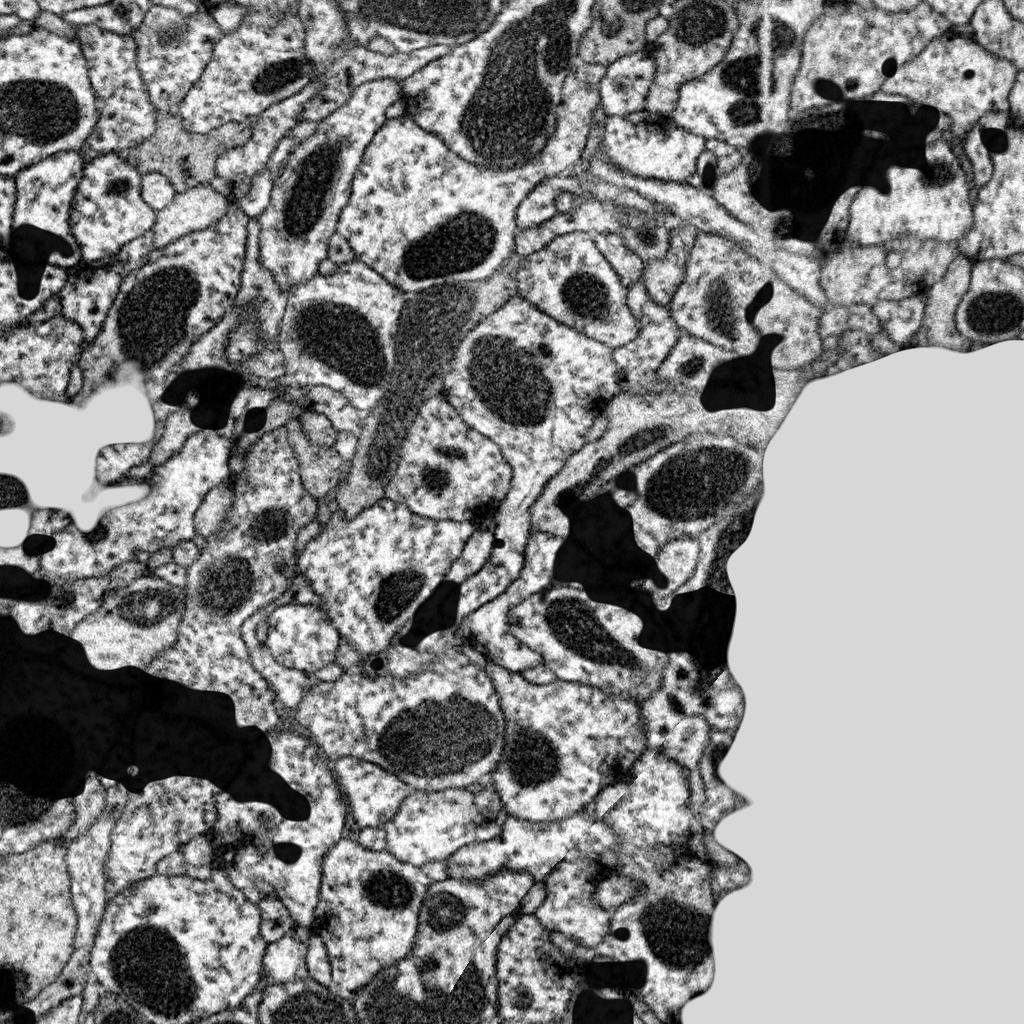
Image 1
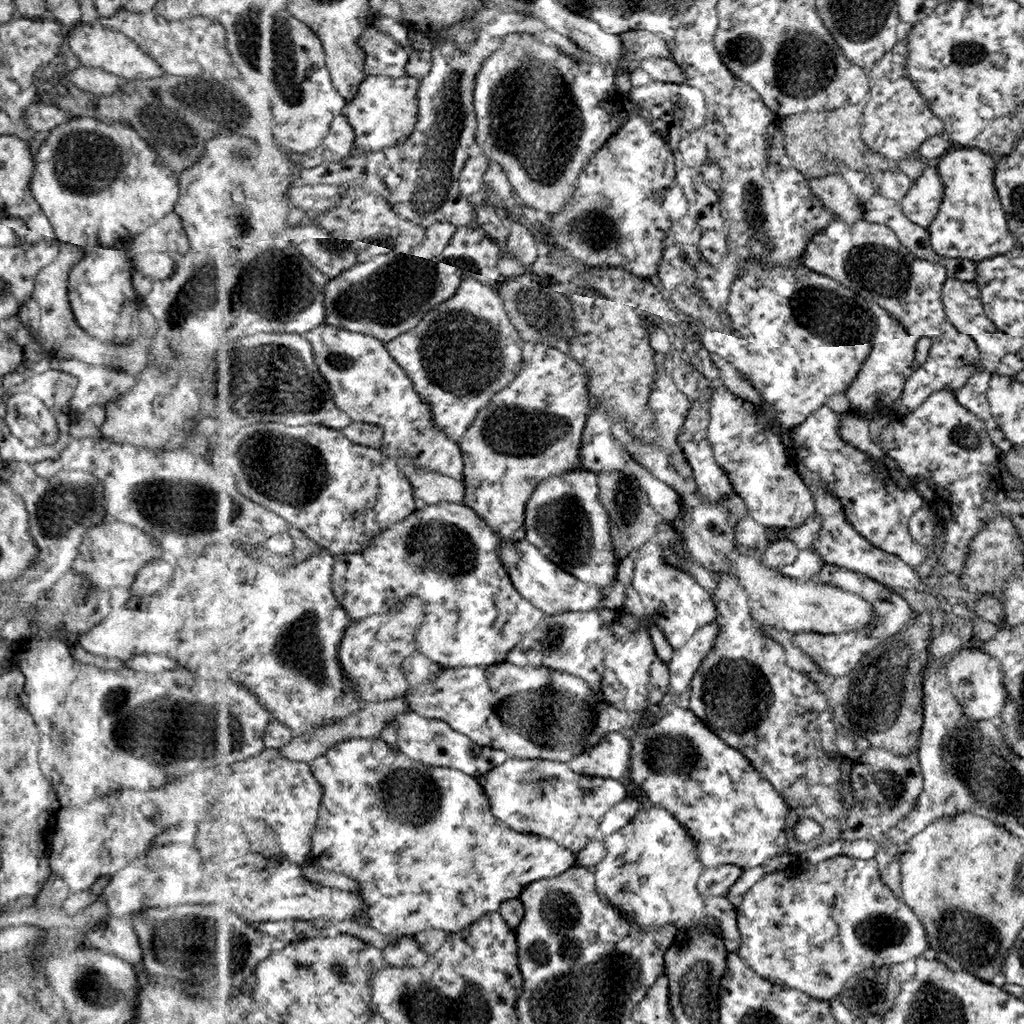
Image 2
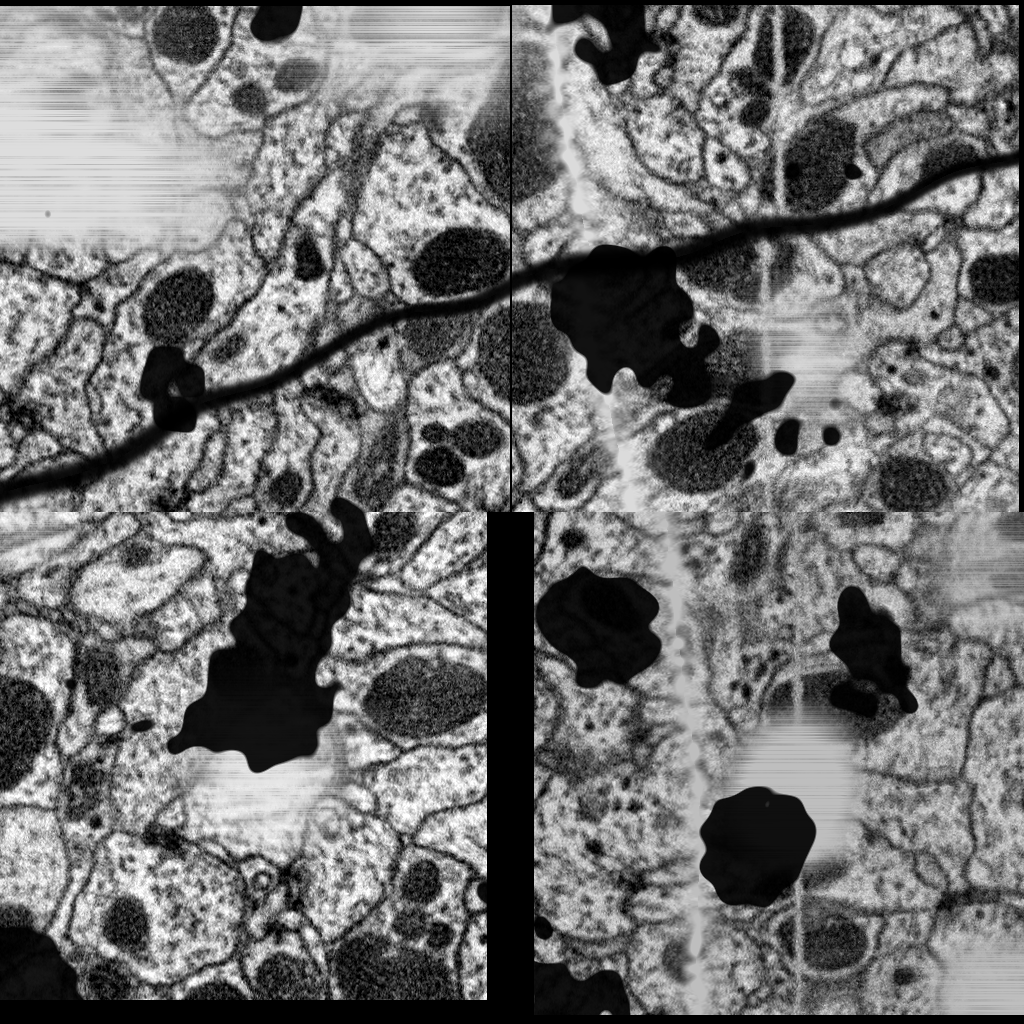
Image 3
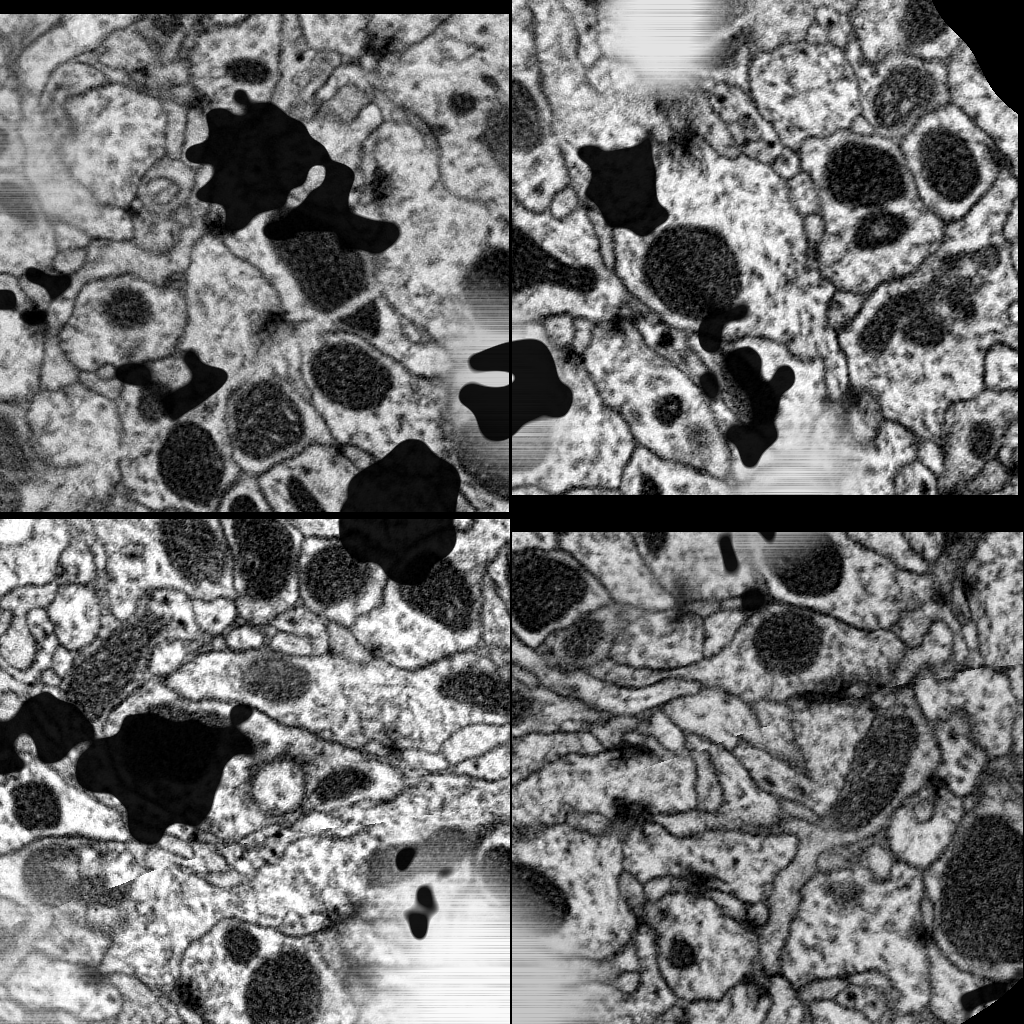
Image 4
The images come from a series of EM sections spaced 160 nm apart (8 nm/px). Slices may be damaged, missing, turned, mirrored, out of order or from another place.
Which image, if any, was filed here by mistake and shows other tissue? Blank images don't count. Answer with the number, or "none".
none

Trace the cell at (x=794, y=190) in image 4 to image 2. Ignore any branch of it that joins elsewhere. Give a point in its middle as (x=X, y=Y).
(x=406, y=952)

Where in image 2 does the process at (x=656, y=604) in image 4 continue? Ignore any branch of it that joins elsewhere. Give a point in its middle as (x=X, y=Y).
(x=539, y=581)

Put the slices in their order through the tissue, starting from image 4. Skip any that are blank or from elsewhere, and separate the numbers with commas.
4, 2, 3, 1

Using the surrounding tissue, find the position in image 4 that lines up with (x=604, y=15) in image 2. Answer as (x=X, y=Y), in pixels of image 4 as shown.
(x=115, y=853)

